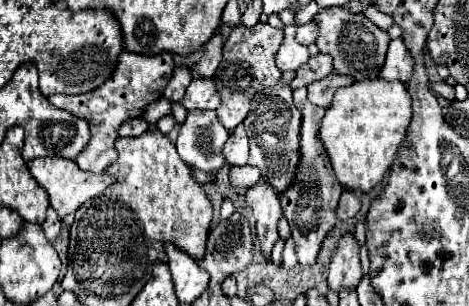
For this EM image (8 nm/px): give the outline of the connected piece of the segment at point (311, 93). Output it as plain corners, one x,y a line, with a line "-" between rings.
331,73
329,77
321,79
321,81
315,81
313,85
307,87
307,97
313,105
319,105
319,107
329,107
331,105
331,99
333,99
333,93
339,89
339,87
345,87
345,85
351,85
353,79
351,77
343,77
343,75
335,75

